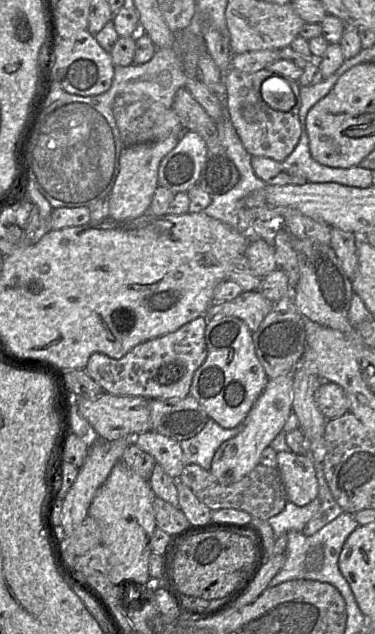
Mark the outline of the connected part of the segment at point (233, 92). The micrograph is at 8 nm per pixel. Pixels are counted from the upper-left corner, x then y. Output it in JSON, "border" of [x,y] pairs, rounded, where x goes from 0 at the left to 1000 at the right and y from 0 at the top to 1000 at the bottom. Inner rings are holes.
{"border":[[[613,107],[595,117],[605,153],[608,183],[651,230],[669,246],[709,248],[755,256],[787,235],[803,215],[797,172],[803,167],[795,128],[768,126],[789,153],[784,169],[765,177],[723,172],[696,155],[693,137],[704,126],[731,120],[725,112],[701,109],[656,115]]]}

